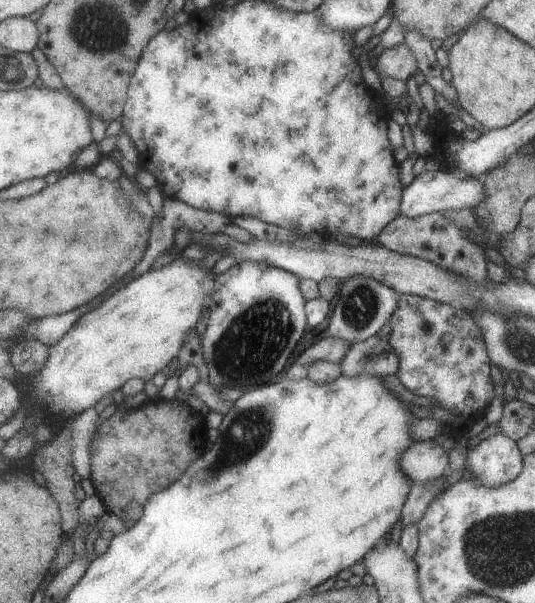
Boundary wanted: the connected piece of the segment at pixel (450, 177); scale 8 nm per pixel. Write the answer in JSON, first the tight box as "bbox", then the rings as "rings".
{"bbox":[400,170,486,218],"rings":[[[425,170],[415,176],[412,183],[403,187],[403,195],[400,204],[401,214],[408,218],[416,218],[426,214],[445,210],[474,210],[478,204],[486,198],[483,177],[463,176],[458,170]]]}

